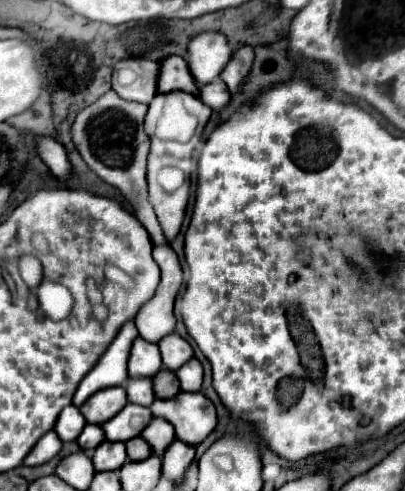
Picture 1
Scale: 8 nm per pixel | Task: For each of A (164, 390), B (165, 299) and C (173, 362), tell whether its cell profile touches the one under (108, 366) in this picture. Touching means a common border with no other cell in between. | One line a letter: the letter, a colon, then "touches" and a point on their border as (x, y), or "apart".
A: apart
B: touches (136, 327)
C: apart

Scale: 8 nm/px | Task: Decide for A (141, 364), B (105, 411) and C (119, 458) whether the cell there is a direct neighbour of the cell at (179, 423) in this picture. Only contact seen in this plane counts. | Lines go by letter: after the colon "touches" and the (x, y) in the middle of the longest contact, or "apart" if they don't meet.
A: apart
B: apart
C: apart

